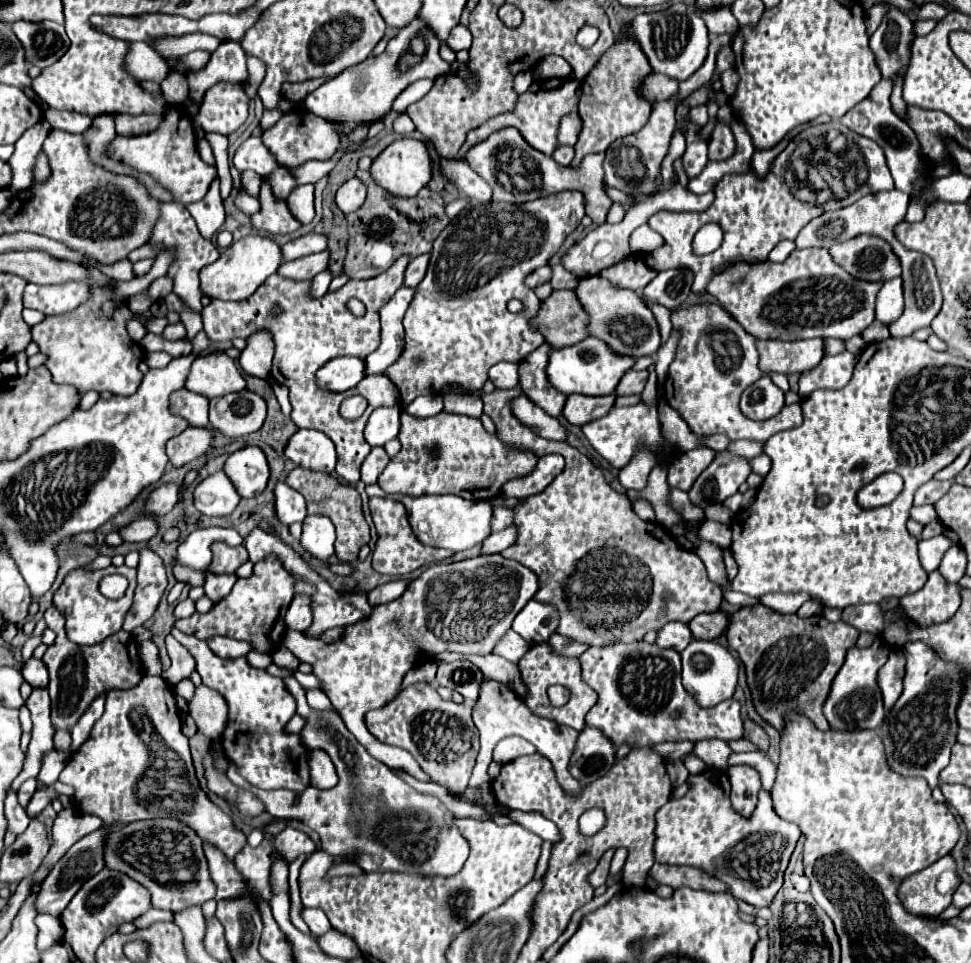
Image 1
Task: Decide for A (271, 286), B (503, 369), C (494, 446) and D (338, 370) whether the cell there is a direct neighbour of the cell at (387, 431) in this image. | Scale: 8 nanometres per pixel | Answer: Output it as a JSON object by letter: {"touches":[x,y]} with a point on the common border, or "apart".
{"A":{"touches":[367,420]},"B":"apart","C":{"touches":[399,425]},"D":"apart"}

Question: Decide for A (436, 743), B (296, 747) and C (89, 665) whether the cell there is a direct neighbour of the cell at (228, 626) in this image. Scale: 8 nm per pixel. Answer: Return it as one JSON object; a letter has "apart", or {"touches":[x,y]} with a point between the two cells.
{"A":"apart","B":{"touches":[189,634]},"C":"apart"}

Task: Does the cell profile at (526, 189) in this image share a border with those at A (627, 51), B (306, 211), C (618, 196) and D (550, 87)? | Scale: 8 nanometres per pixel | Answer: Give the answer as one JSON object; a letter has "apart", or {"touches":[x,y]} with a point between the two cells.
{"A":{"touches":[583,158]},"B":"apart","C":{"touches":[607,194]},"D":{"touches":[519,133]}}

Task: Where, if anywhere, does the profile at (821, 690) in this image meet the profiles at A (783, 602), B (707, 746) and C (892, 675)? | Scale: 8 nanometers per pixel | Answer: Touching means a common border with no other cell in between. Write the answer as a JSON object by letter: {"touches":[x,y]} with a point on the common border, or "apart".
{"A":{"touches":[776,610]},"B":"apart","C":"apart"}

